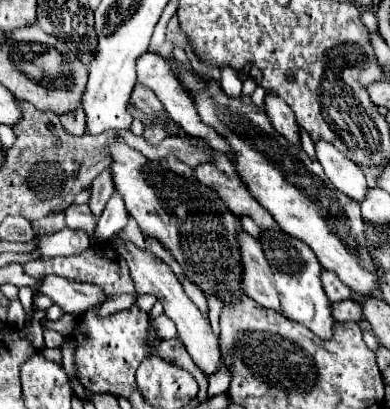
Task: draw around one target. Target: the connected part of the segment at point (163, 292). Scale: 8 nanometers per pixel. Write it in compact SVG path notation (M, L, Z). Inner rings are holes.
M119 242L117 244L117 252L125 258L133 284L135 284L135 292L137 294L155 294L159 300L163 300L165 306L165 314L177 324L179 336L189 352L189 356L193 358L193 362L197 366L201 366L201 370L205 374L215 374L219 370L219 366L223 364L223 354L221 354L221 344L219 344L219 336L213 332L209 318L205 314L201 314L201 310L189 300L189 296L183 292L177 276L173 274L171 266L165 264L163 260L159 260L157 256L153 256L147 250L139 250L135 248L131 242Z

